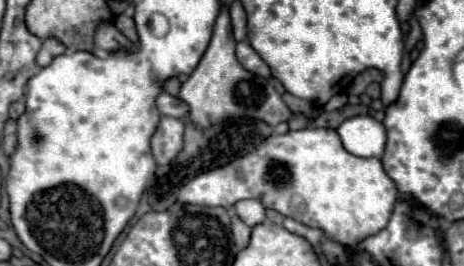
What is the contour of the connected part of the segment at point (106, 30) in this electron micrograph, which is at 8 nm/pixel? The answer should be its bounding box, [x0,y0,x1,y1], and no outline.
[95,22,131,52]

